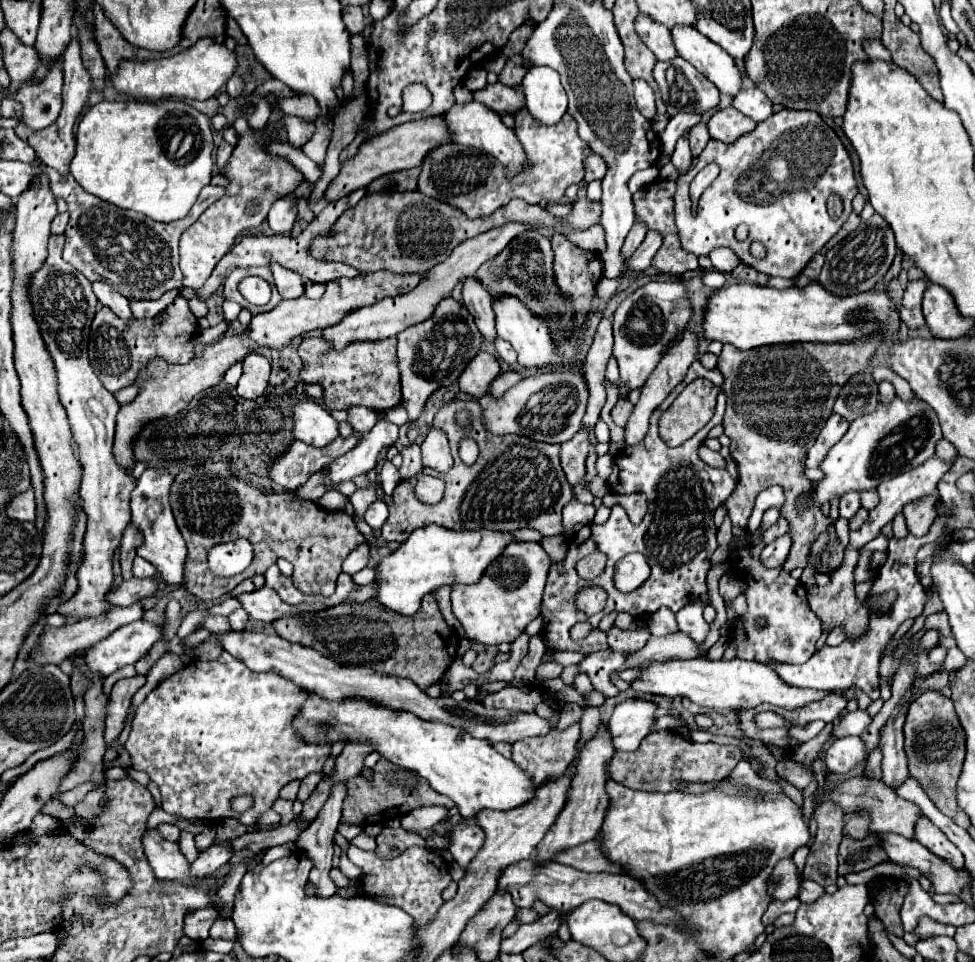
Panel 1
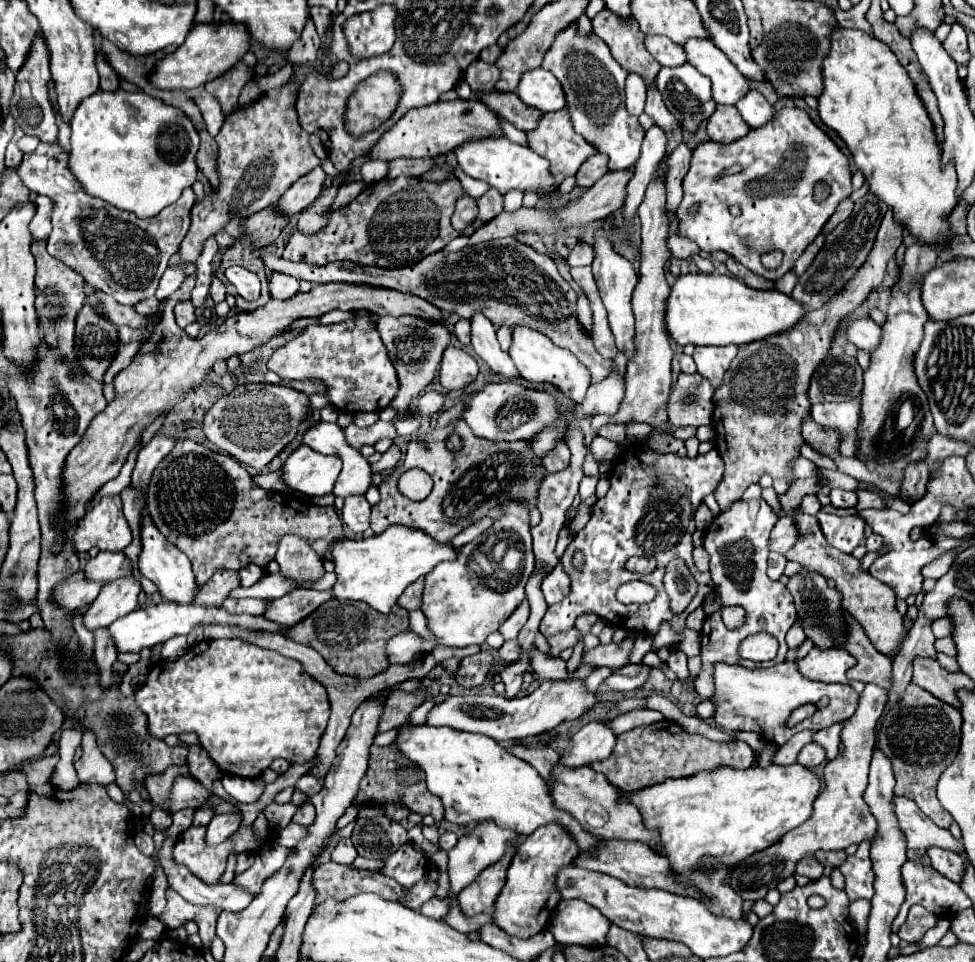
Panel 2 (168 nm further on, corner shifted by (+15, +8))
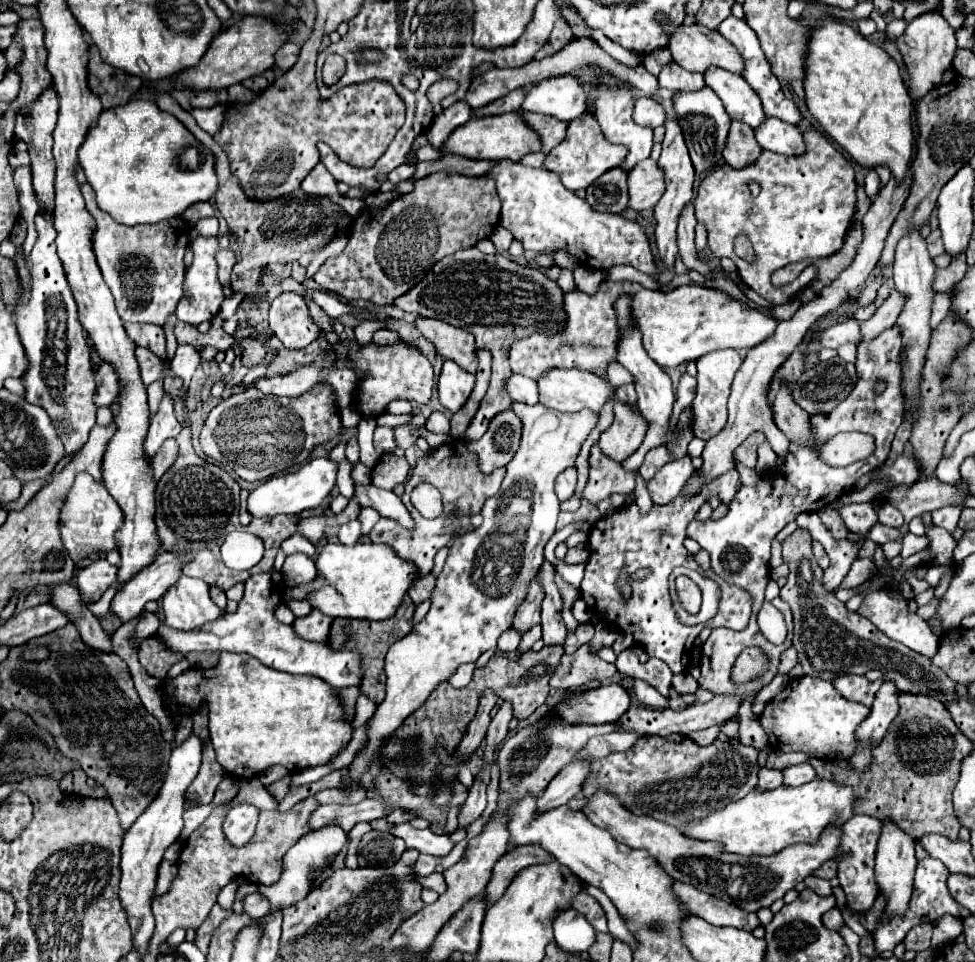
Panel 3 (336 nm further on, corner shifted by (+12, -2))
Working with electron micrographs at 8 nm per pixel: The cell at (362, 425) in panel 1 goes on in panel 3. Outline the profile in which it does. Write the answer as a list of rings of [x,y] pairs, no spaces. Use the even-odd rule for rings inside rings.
[[[376,426],[376,430],[374,430],[374,448],[376,448],[378,454],[386,454],[386,452],[392,452],[396,448],[392,428]]]

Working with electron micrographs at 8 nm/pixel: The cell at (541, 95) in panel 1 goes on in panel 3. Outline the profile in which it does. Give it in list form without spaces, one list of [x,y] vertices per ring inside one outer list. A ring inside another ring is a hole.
[[[556,76],[532,86],[526,94],[522,110],[540,112],[570,122],[584,114],[586,106],[588,98],[578,80],[572,76]]]

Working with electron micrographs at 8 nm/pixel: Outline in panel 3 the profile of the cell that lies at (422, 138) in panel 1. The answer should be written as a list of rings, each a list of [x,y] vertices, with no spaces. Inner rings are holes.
[[[516,112],[500,114],[500,116],[472,116],[466,124],[452,130],[452,134],[446,138],[446,142],[440,148],[444,154],[458,154],[472,160],[500,160],[500,158],[512,158],[520,160],[528,152],[540,150],[540,138],[530,130],[522,118],[518,118]]]

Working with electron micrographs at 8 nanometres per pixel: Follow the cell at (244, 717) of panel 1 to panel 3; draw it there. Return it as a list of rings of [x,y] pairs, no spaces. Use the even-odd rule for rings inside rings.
[[[220,652],[220,662],[214,668],[188,668],[178,678],[168,680],[164,688],[164,710],[172,722],[178,724],[184,716],[194,714],[202,706],[208,708],[208,728],[216,758],[224,772],[236,780],[252,780],[276,764],[290,772],[326,764],[338,754],[340,746],[352,738],[352,726],[344,722],[328,682],[316,676],[296,676],[268,668],[250,654]]]

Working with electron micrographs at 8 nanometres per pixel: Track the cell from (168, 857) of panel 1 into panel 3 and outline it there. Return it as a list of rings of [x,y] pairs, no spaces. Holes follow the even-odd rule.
[[[254,892],[242,898],[242,908],[250,918],[262,918],[268,914],[268,900],[260,892]]]

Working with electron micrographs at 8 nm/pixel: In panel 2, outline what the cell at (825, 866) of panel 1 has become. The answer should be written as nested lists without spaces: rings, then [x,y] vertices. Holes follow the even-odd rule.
[[[809,854],[797,864],[797,874],[807,876],[809,880],[817,880],[823,874],[823,866],[817,860],[813,860],[813,854]]]

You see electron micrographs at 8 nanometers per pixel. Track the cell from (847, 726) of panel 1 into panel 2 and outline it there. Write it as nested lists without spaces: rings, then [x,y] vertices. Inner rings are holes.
[[[807,730],[795,734],[787,744],[783,744],[783,746],[777,750],[777,754],[773,756],[773,764],[781,764],[781,766],[795,764],[799,750],[801,750],[805,744],[811,742],[811,736],[813,736],[813,732],[807,732]]]

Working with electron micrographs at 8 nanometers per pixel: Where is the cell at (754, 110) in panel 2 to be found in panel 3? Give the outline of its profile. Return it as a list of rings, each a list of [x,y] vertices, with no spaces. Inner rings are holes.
[[[768,116],[754,130],[754,134],[756,134],[758,144],[764,150],[772,150],[772,152],[786,154],[786,156],[802,154],[802,150],[804,150],[802,132],[796,126],[792,126],[788,122],[782,122],[778,118],[772,118],[772,116]]]

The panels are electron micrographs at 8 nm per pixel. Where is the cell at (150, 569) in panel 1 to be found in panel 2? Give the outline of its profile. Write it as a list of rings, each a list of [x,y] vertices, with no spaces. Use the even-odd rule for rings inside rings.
[[[99,552],[95,558],[89,558],[83,572],[87,580],[97,580],[97,582],[111,582],[117,578],[131,576],[131,560],[127,560],[117,552]]]

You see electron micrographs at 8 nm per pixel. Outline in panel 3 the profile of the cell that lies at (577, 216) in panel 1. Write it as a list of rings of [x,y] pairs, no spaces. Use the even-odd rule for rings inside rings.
[[[650,158],[636,164],[628,174],[628,208],[644,212],[654,208],[664,192],[660,168]]]

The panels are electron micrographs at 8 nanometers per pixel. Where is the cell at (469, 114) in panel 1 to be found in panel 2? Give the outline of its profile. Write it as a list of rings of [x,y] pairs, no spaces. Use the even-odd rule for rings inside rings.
[[[485,138],[479,142],[467,142],[461,148],[455,148],[455,154],[465,174],[497,188],[501,196],[505,196],[511,190],[535,192],[543,200],[551,200],[559,196],[559,186],[555,184],[553,174],[549,170],[549,160],[541,158],[531,148],[513,144],[509,138]]]

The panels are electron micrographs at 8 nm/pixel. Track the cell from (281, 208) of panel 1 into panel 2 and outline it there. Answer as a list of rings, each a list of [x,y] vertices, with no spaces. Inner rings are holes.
[[[321,166],[313,168],[309,174],[301,176],[281,198],[279,198],[279,206],[277,210],[285,216],[297,214],[301,210],[305,210],[323,190],[323,182],[325,182],[327,174]]]

